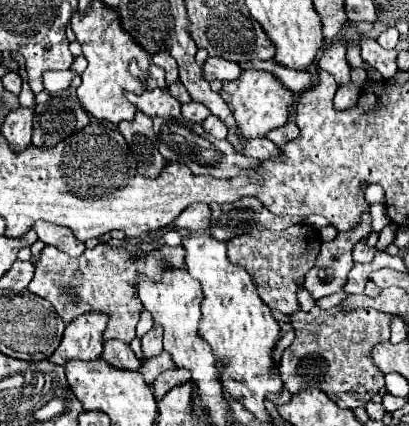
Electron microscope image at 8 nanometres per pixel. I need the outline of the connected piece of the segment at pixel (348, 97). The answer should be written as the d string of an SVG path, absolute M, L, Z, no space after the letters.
M354 83L346 85L346 87L340 87L336 91L336 97L334 97L334 103L336 103L336 109L338 111L344 111L344 109L350 109L358 103L358 97L360 97L360 91L354 87Z

